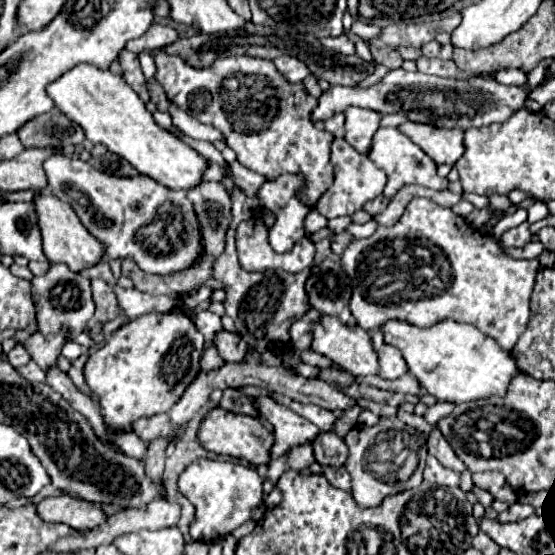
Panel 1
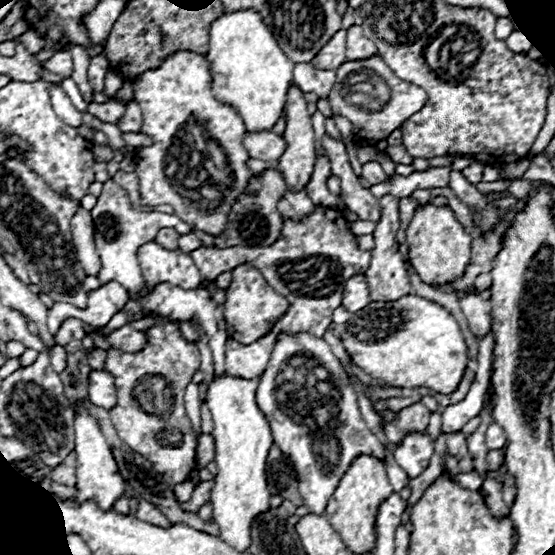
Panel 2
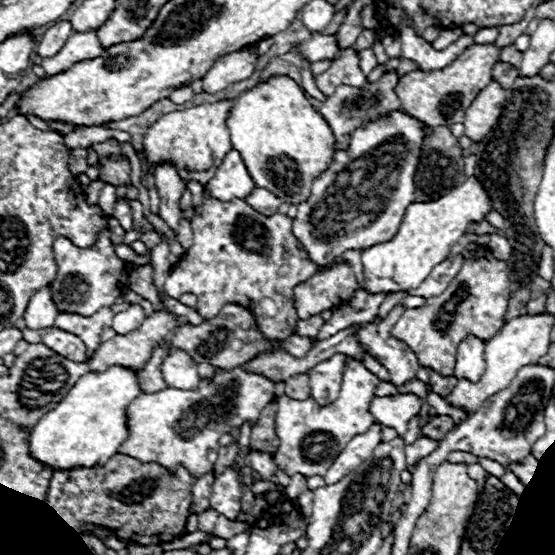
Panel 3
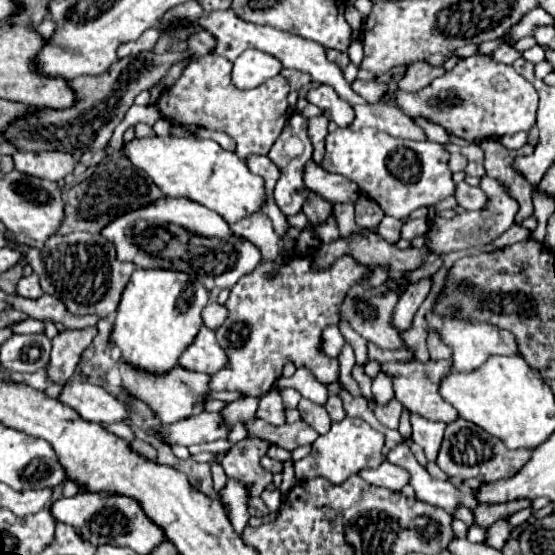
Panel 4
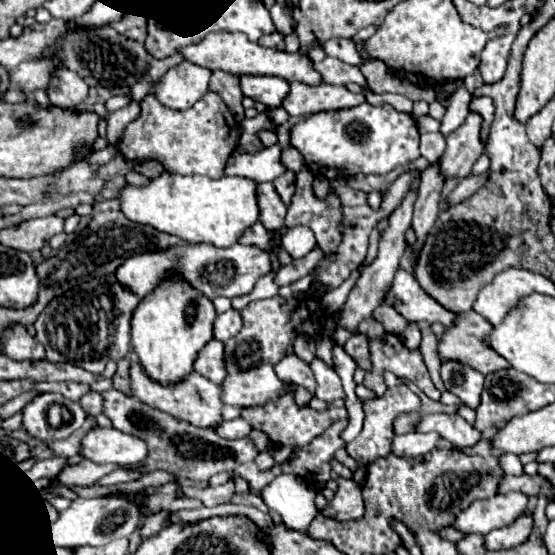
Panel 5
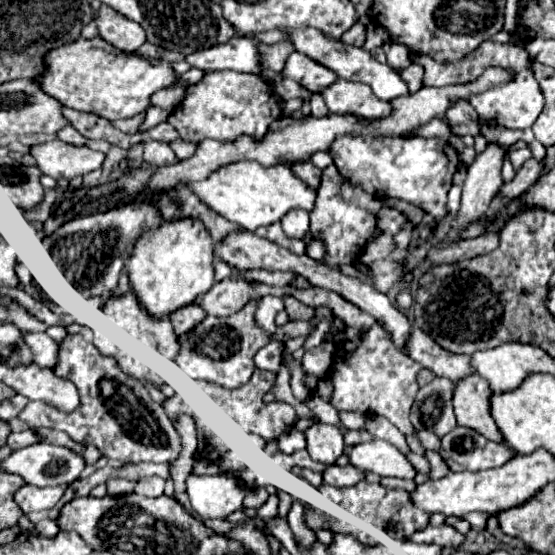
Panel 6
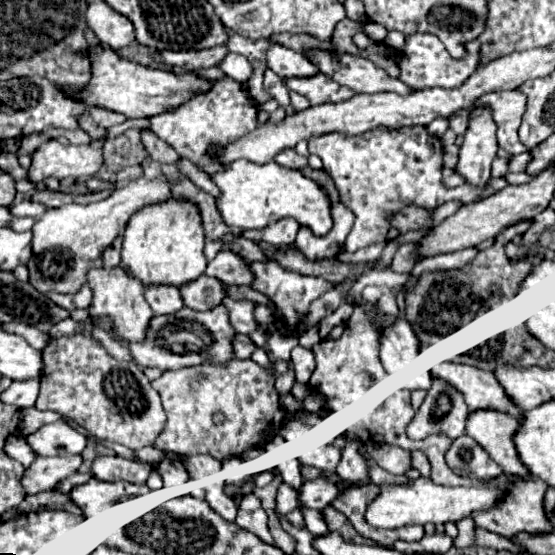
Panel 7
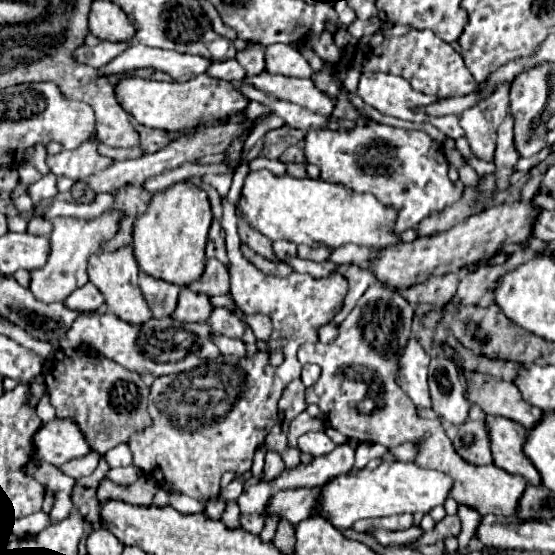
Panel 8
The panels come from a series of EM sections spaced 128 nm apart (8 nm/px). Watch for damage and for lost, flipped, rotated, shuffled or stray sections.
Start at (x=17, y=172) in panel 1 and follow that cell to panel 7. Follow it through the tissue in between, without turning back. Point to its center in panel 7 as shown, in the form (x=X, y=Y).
(x=52, y=159)

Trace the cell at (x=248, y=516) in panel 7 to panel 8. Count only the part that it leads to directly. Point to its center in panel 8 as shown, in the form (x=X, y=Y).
(x=254, y=523)

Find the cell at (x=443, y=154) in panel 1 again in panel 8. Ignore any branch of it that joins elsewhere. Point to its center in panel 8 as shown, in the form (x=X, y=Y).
(x=304, y=92)

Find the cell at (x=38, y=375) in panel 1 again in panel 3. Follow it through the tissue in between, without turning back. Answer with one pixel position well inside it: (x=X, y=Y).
(x=315, y=14)

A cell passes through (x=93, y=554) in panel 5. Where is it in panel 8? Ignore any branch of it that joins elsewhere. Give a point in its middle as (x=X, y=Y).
(x=82, y=467)

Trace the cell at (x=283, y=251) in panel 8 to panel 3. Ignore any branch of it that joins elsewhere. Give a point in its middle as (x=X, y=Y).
(x=401, y=363)

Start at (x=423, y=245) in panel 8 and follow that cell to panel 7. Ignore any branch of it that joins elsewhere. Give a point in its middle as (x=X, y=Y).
(x=473, y=223)

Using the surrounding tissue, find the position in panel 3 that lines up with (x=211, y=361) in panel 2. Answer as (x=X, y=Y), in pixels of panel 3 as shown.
(x=383, y=292)

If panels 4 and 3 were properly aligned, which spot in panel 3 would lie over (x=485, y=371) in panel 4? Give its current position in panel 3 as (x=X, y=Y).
(x=102, y=422)

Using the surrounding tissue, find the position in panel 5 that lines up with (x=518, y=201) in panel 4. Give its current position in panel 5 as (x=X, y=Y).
(x=487, y=137)

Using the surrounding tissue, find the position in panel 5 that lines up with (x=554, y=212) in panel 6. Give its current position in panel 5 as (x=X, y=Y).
(x=520, y=146)

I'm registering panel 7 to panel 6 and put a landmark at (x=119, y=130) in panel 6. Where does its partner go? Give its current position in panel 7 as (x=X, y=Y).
(x=111, y=131)

